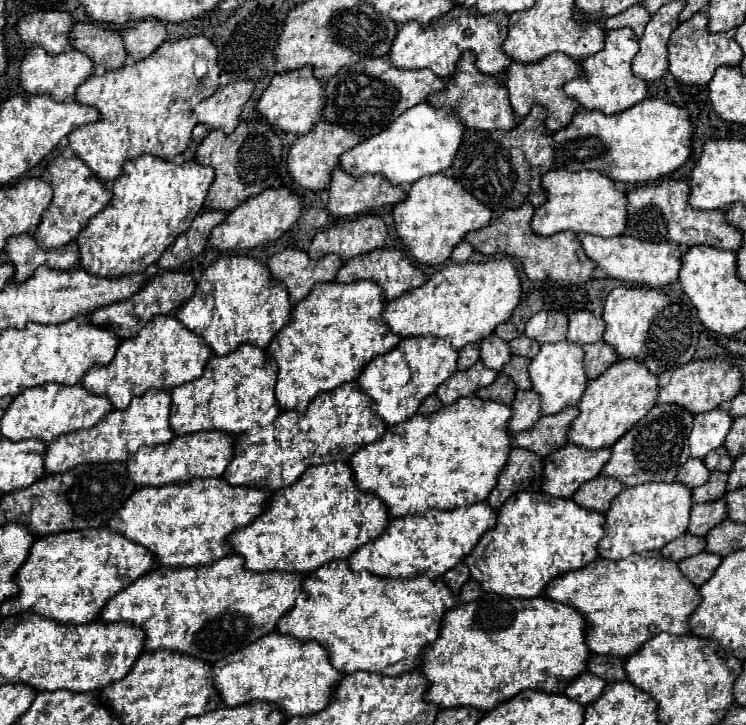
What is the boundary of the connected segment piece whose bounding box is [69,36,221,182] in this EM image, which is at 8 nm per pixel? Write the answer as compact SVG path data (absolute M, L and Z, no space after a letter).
M191 36L161 44L159 50L153 52L153 56L141 62L127 64L121 70L109 70L103 76L91 76L77 88L75 100L79 104L97 106L103 120L73 130L69 134L69 146L103 182L113 182L115 178L119 178L119 174L123 172L123 164L145 152L173 160L191 144L191 132L197 126L197 120L193 118L193 106L215 94L215 90L219 88L219 74L221 68L217 64L217 48L205 36Z

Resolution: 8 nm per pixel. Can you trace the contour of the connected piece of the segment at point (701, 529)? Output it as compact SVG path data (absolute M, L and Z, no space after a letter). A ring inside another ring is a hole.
M723 498L707 504L695 504L691 510L689 532L695 536L705 536L713 526L723 522L725 518L727 518L727 504ZM717 510L719 510L719 518L717 518Z

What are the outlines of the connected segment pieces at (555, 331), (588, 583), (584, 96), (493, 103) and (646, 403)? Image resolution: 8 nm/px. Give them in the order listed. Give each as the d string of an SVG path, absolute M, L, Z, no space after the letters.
M537 312L525 326L525 334L539 344L561 342L567 336L567 316L563 312Z
M645 552L645 554L633 554L623 560L605 560L599 558L591 564L587 564L581 570L567 572L547 586L547 598L555 602L563 602L573 606L575 610L585 614L587 624L591 626L587 630L587 644L591 652L595 654L613 654L613 656L631 656L637 650L643 648L643 644L653 638L655 634L667 632L675 636L687 636L691 632L689 628L689 616L701 602L699 588L691 584L679 570L679 566L671 560L667 560L661 552Z
M631 28L607 32L605 50L581 62L583 74L565 84L565 94L577 98L585 110L601 110L603 114L617 114L635 106L637 102L647 98L647 82L633 76L631 72L631 62L637 52L639 40L635 38L635 32L631 32Z
M471 52L463 54L457 72L447 82L447 88L429 96L429 104L435 108L441 106L455 108L459 120L467 128L475 128L475 130L511 130L517 124L503 80L499 76L489 76L479 72L479 68L475 68L475 56Z
M617 360L609 370L605 370L597 380L591 380L581 402L581 414L573 420L569 430L569 442L581 448L609 448L625 432L633 428L647 412L655 406L659 394L659 378L647 370L639 360Z

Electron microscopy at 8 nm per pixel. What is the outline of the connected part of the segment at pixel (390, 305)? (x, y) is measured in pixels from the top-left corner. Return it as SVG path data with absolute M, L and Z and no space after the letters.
M509 258L501 260L489 260L489 262L467 262L467 264L453 264L437 274L433 274L423 286L409 290L397 300L387 302L385 310L385 324L393 334L399 334L403 338L409 336L435 336L435 338L449 338L455 350L461 350L467 344L481 342L489 334L495 332L495 328L503 322L507 322L517 308L521 300L521 278Z

